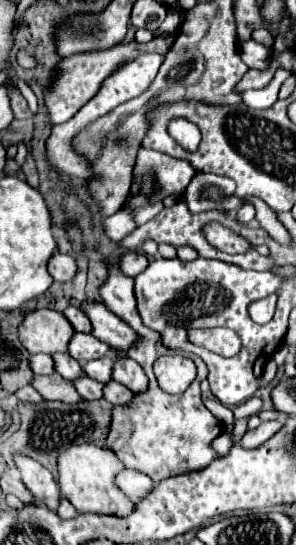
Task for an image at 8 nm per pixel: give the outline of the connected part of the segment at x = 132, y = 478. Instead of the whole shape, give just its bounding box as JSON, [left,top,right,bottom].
[115,470,153,500]

